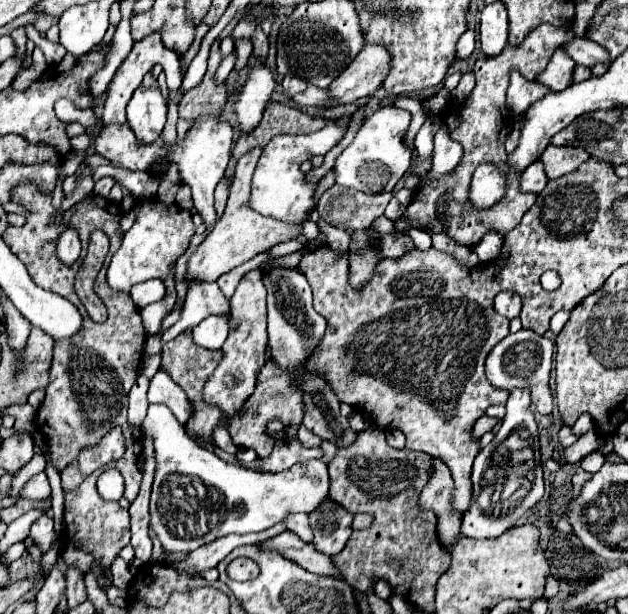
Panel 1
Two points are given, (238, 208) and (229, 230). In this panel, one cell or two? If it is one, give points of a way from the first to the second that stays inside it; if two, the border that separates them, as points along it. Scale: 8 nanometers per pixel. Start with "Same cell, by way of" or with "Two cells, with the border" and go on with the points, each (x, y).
Same cell, by way of (235, 221)

